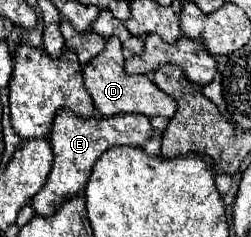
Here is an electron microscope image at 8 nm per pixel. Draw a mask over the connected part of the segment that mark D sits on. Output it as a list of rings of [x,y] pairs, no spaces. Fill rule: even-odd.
[[[111,37],[107,41],[107,47],[89,63],[83,67],[83,81],[85,89],[89,91],[95,109],[99,111],[101,117],[113,117],[119,113],[141,113],[145,117],[165,117],[171,119],[177,105],[175,99],[161,93],[153,81],[149,81],[145,75],[127,75],[123,71],[125,55],[121,49],[121,43],[117,37]]]

